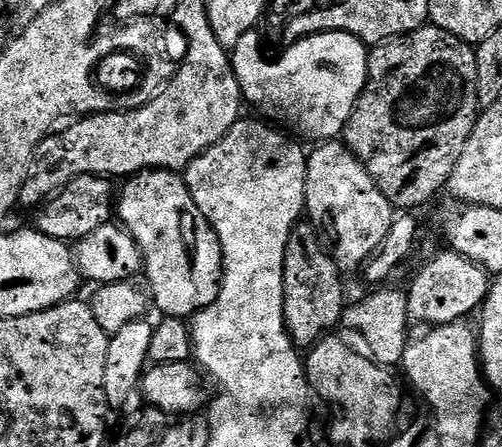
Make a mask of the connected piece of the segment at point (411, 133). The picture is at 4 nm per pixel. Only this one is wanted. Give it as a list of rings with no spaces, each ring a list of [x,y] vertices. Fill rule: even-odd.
[[[428,24],[420,30],[414,30],[404,34],[401,38],[376,46],[368,53],[367,83],[361,96],[355,101],[355,107],[345,124],[341,138],[345,145],[363,162],[363,167],[369,172],[369,176],[373,176],[377,188],[381,188],[381,192],[390,200],[396,211],[415,212],[418,211],[418,206],[433,201],[438,196],[439,189],[442,191],[446,187],[453,168],[457,168],[457,160],[461,160],[461,152],[465,152],[465,144],[469,144],[469,136],[473,132],[480,113],[481,107],[477,96],[477,56],[474,49],[460,38],[453,37],[449,32]]]

